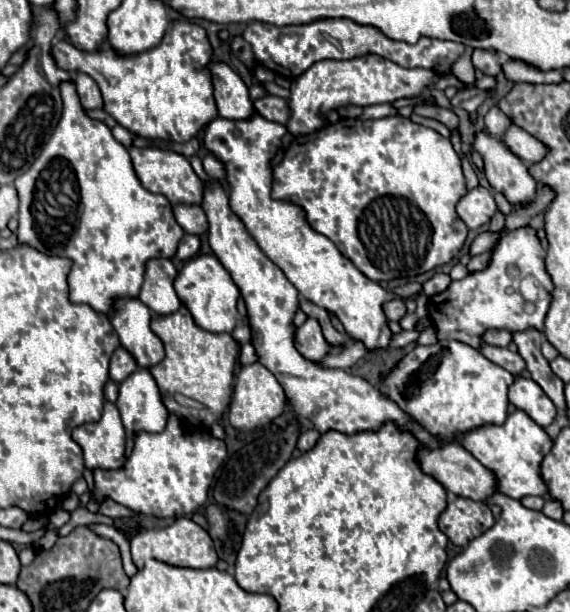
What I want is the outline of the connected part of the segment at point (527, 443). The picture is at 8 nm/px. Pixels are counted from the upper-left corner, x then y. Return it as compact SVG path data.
M523 410L513 412L501 426L481 426L467 434L461 434L457 442L467 448L485 468L493 470L499 480L499 492L521 500L523 496L547 496L549 490L541 478L541 460L551 450L553 442L547 432L537 426Z

